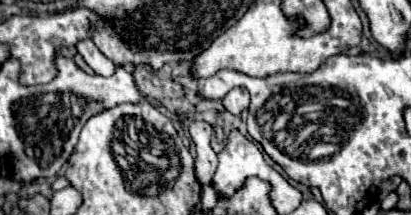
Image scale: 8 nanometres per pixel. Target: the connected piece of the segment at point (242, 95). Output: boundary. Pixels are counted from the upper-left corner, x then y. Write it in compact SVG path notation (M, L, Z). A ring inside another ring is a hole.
M234 87L224 99L222 99L224 107L234 113L234 115L240 115L244 109L248 109L248 103L250 103L250 95L244 87Z

